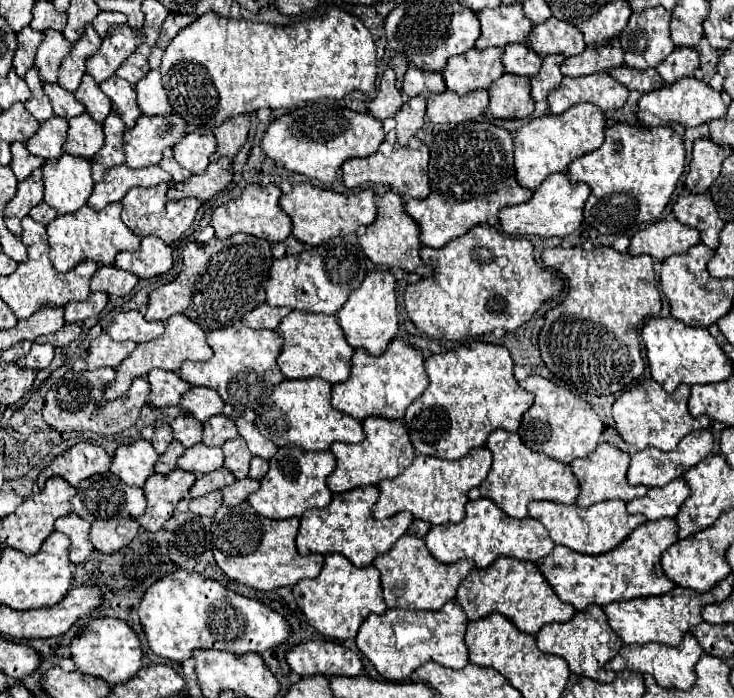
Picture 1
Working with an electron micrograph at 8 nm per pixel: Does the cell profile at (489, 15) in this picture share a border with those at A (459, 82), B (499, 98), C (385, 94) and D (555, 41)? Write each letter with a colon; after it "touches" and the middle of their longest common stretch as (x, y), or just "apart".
A: touches (488, 47)
B: apart
C: apart
D: touches (528, 33)

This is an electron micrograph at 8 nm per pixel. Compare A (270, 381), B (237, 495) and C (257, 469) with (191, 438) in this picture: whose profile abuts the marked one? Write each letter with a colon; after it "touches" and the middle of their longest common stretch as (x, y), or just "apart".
A: apart
B: apart
C: apart

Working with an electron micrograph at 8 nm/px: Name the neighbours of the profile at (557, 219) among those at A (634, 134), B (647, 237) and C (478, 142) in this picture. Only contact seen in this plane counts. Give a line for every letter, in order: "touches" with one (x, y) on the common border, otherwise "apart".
A: touches (587, 196)
B: apart
C: touches (514, 205)

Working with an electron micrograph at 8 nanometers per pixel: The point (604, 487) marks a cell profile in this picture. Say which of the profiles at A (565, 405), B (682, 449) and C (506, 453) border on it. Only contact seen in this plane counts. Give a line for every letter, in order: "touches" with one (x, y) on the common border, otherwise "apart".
A: touches (585, 457)
B: touches (627, 478)
C: touches (577, 481)

